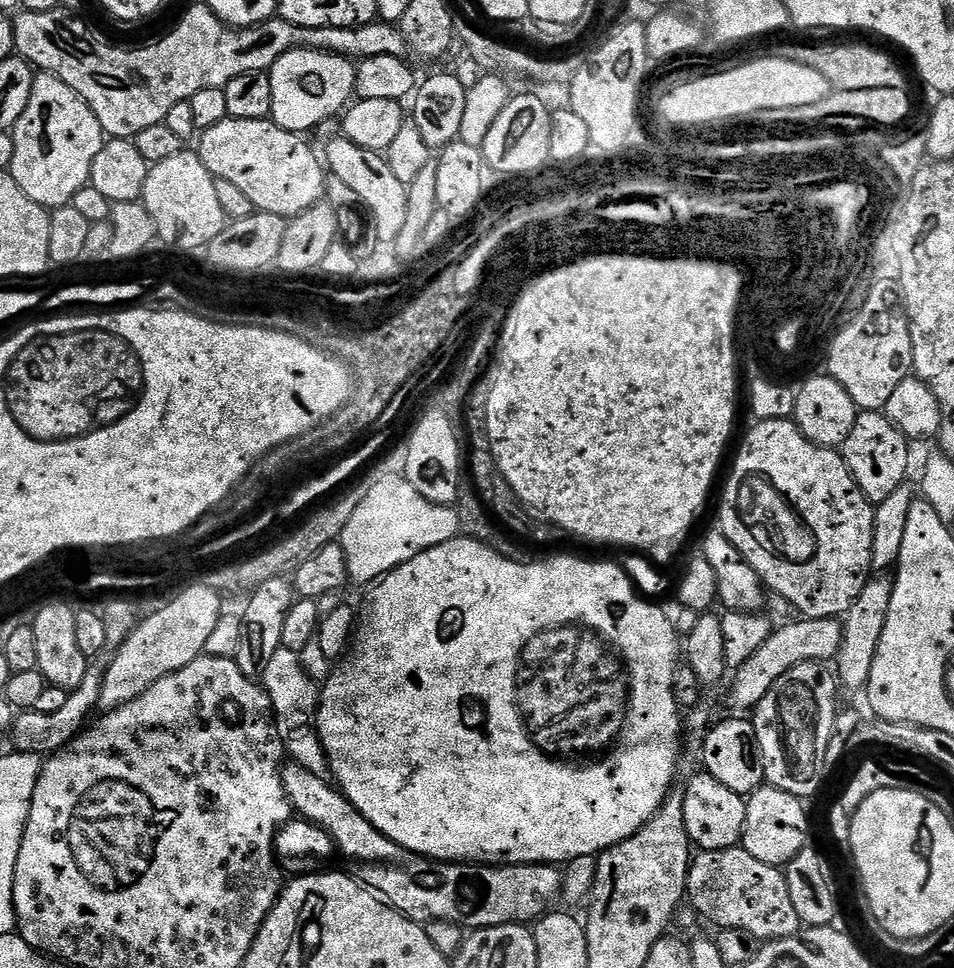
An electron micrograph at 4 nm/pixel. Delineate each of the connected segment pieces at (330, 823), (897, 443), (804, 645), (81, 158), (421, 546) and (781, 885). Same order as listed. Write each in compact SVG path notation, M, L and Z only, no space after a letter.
M285 763L280 777L293 813L326 830L336 844L337 853L348 863L347 871L369 892L375 892L384 903L417 924L427 926L433 920L441 920L468 930L503 924L528 926L553 907L552 899L561 891L559 867L551 864L485 866L475 862L428 860L383 836L327 779L310 773L306 767Z
M883 411L860 412L854 422L854 430L850 430L850 438L842 445L842 455L854 482L862 490L866 499L873 505L882 503L894 490L905 487L908 476L908 437L902 435L888 421Z
M796 618L793 624L784 624L781 628L779 625L769 634L766 642L762 642L762 646L758 646L758 650L754 650L754 654L750 654L750 658L746 658L746 662L742 662L742 666L738 666L731 673L732 689L728 692L728 704L736 711L733 713L748 714L755 710L762 698L770 694L770 686L774 686L774 682L782 678L782 674L794 670L794 666L802 666L806 662L835 661L843 637L841 621L836 618Z
M49 72L34 75L30 102L11 133L14 162L10 175L26 198L49 210L71 205L78 190L89 187L94 158L98 158L106 139L94 110L62 78Z
M403 475L382 478L362 498L346 522L338 543L346 556L348 579L375 582L387 572L410 562L418 554L461 535L460 514L455 507L436 505L422 496Z
M742 846L713 852L697 851L688 866L686 900L689 905L692 903L692 908L698 915L713 920L717 929L746 930L746 934L761 942L790 938L802 928L798 910L794 910L794 901L790 899L790 886L784 872L766 862L758 862L758 858L754 858L754 854L750 854Z

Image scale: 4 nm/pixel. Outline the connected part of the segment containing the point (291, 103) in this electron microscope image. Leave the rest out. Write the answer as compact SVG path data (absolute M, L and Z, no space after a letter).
M295 48L282 54L282 58L272 64L268 77L274 97L270 119L286 130L301 134L308 134L311 128L326 123L331 116L339 117L349 107L356 91L353 61L347 56L309 48Z

